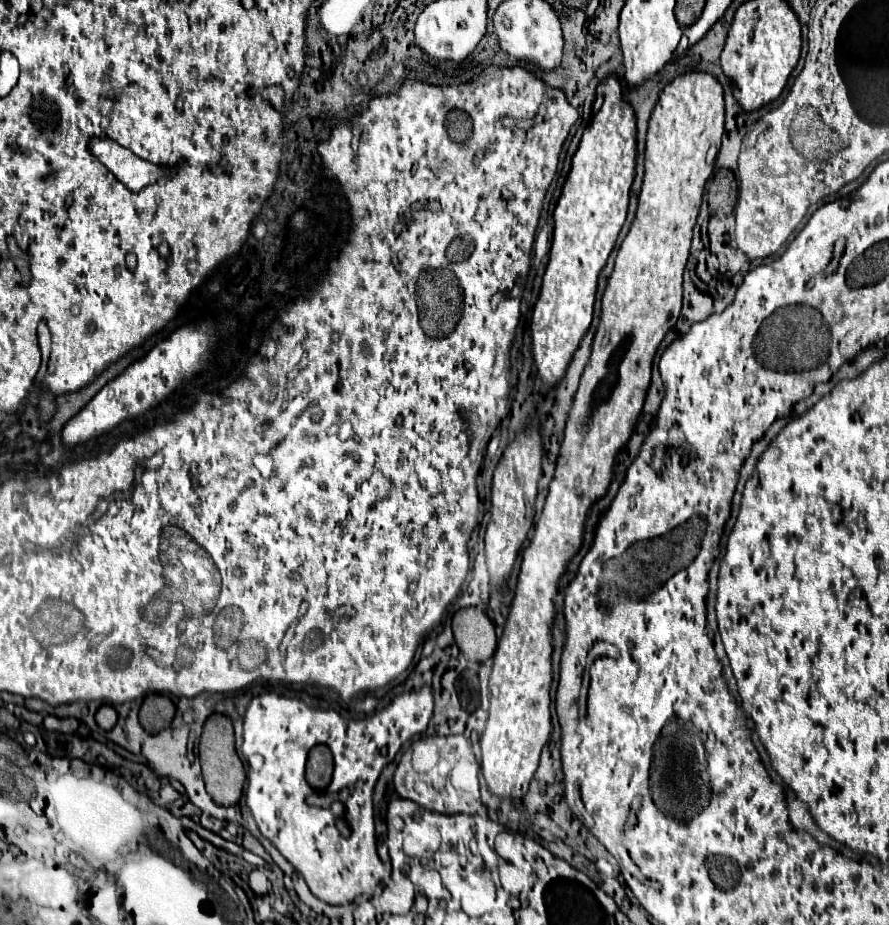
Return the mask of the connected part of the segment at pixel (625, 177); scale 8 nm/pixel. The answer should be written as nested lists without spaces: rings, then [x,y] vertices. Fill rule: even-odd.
[[[609,75],[597,87],[597,99],[593,101],[593,107],[597,109],[593,111],[591,121],[583,133],[581,145],[573,157],[573,165],[571,165],[569,177],[563,187],[563,195],[555,209],[555,235],[553,235],[553,245],[549,253],[549,265],[543,277],[541,297],[533,311],[533,323],[531,323],[533,357],[535,357],[541,383],[545,383],[545,389],[551,389],[555,383],[559,383],[565,377],[569,361],[575,349],[579,347],[581,337],[585,335],[585,331],[589,329],[593,321],[593,301],[595,301],[597,277],[599,277],[599,271],[605,267],[607,257],[613,251],[619,231],[625,223],[629,189],[635,177],[635,157],[637,157],[635,111],[623,99],[621,83],[615,75]]]

